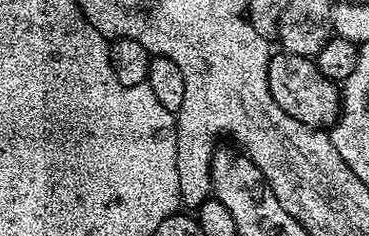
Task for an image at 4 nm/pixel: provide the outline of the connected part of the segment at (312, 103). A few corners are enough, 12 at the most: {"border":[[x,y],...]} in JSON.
{"border":[[274,52],[271,99],[299,123],[324,130],[342,90],[312,57]]}

